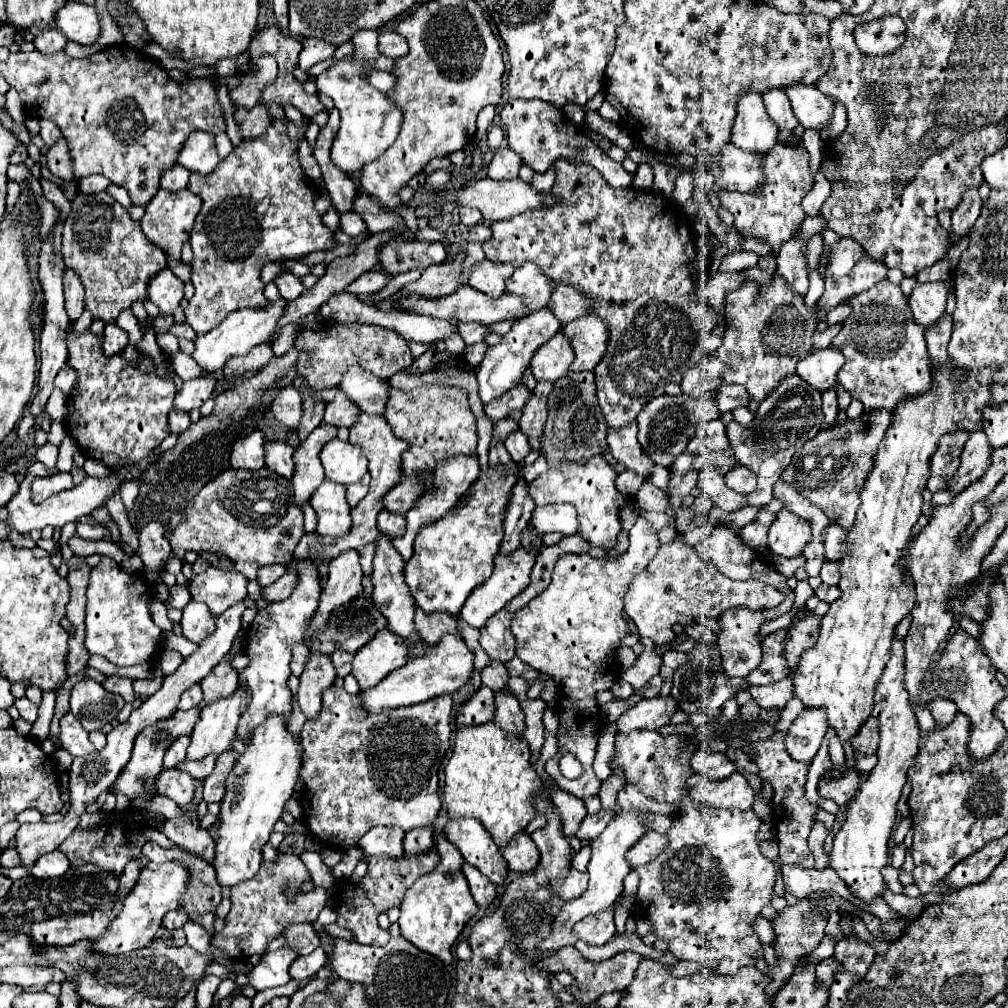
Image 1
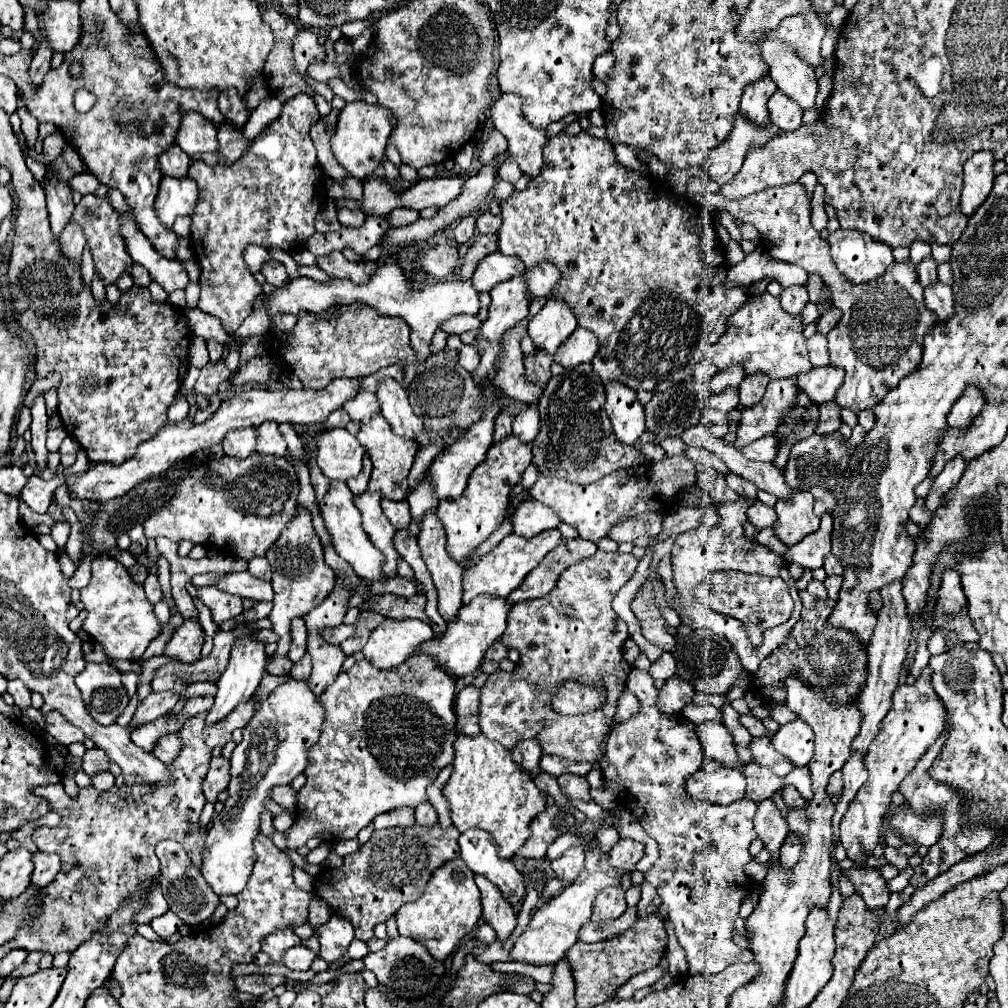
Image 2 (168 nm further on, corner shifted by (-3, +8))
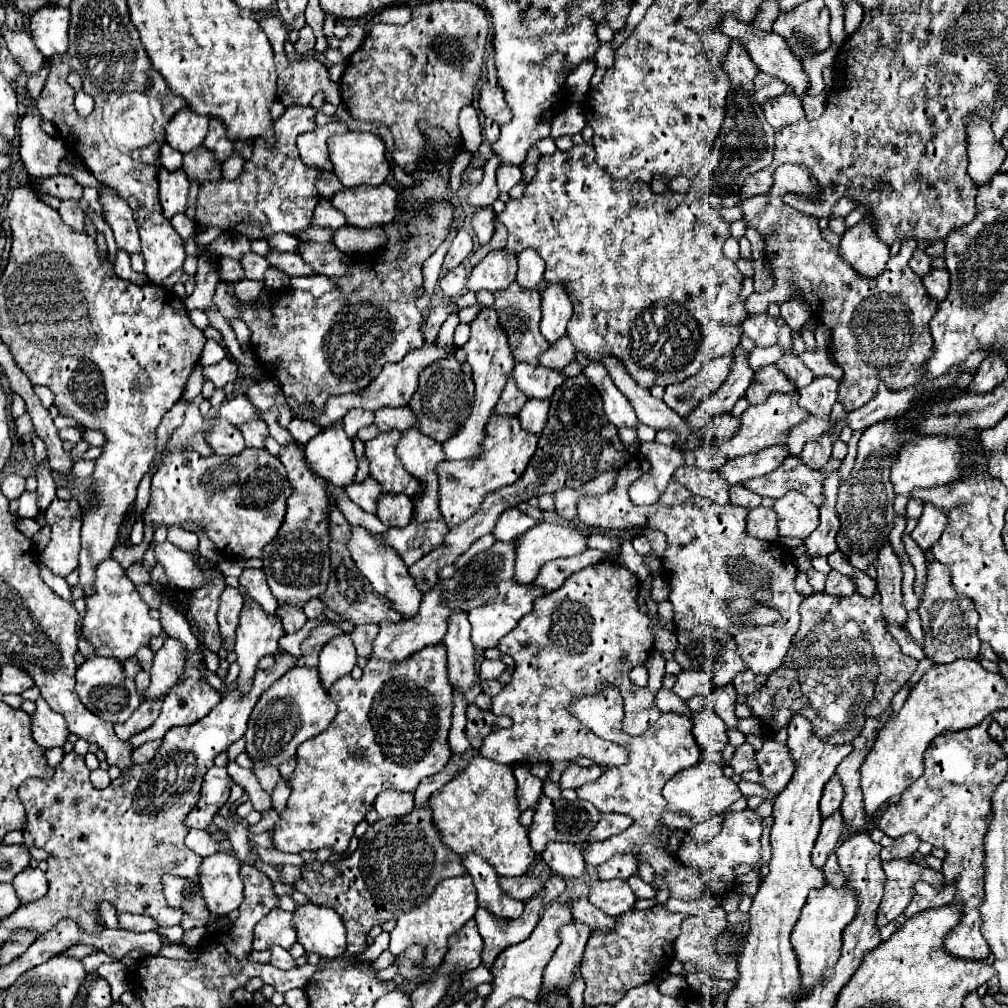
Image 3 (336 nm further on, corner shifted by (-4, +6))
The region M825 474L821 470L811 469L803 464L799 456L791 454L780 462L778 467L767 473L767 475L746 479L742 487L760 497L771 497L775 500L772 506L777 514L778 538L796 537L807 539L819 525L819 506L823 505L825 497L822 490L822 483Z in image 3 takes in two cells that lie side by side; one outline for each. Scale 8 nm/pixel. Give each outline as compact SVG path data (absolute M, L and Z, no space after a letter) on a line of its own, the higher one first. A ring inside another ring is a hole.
M791 454L774 471L746 479L742 487L762 498L771 497L773 500L783 497L790 490L798 491L819 508L825 501L822 490L825 476L821 470L811 469L803 464L799 456Z
M790 490L775 500L772 506L777 514L778 538L807 539L819 525L819 510L805 495Z

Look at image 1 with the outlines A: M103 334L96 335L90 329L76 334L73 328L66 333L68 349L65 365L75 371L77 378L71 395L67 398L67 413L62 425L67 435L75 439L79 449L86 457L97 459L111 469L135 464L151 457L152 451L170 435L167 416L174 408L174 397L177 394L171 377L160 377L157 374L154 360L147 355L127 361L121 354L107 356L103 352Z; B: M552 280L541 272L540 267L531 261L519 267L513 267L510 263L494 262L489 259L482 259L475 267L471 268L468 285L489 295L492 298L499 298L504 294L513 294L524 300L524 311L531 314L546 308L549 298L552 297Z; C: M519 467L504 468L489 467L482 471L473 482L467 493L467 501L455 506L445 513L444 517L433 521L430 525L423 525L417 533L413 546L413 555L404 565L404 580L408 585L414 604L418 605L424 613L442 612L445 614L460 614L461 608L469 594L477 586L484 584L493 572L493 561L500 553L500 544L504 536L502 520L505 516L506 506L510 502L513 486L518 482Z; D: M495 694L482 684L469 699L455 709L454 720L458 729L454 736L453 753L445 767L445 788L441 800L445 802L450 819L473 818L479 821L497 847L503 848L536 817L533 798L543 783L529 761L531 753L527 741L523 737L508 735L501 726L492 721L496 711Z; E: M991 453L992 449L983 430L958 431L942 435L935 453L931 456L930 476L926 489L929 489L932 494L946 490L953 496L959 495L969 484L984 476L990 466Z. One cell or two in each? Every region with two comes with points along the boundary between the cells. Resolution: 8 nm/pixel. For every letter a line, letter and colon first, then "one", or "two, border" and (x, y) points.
A: one
B: two, border (516, 267), (505, 280), (504, 293)
C: one
D: two, border (491, 720), (474, 724), (458, 728)
E: two, border (970, 432), (959, 455), (958, 466), (947, 480), (946, 489)

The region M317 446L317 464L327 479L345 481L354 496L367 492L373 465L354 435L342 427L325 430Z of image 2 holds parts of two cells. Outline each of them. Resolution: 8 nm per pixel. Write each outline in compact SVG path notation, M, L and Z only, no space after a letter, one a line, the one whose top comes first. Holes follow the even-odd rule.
M347 429L325 430L318 437L317 464L329 480L348 481L359 475L366 448Z
M365 456L365 459L363 459L362 471L360 471L359 475L346 481L348 488L352 491L354 496L359 496L362 495L362 493L367 492L372 468L371 459L369 459L368 456Z

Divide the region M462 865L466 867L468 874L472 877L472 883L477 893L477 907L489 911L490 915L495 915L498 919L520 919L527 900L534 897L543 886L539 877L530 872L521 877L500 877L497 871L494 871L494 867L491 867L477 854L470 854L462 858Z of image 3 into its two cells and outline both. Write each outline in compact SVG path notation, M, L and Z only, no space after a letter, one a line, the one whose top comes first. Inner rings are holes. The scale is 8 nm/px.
M470 854L462 858L462 865L466 867L472 877L472 883L477 893L477 907L489 911L498 919L517 920L521 918L526 902L512 899L501 890L500 875L494 871L489 863L477 854Z
M530 872L521 877L500 877L498 883L501 890L509 895L509 897L523 902L527 902L531 897L534 897L543 886L539 877L530 874Z

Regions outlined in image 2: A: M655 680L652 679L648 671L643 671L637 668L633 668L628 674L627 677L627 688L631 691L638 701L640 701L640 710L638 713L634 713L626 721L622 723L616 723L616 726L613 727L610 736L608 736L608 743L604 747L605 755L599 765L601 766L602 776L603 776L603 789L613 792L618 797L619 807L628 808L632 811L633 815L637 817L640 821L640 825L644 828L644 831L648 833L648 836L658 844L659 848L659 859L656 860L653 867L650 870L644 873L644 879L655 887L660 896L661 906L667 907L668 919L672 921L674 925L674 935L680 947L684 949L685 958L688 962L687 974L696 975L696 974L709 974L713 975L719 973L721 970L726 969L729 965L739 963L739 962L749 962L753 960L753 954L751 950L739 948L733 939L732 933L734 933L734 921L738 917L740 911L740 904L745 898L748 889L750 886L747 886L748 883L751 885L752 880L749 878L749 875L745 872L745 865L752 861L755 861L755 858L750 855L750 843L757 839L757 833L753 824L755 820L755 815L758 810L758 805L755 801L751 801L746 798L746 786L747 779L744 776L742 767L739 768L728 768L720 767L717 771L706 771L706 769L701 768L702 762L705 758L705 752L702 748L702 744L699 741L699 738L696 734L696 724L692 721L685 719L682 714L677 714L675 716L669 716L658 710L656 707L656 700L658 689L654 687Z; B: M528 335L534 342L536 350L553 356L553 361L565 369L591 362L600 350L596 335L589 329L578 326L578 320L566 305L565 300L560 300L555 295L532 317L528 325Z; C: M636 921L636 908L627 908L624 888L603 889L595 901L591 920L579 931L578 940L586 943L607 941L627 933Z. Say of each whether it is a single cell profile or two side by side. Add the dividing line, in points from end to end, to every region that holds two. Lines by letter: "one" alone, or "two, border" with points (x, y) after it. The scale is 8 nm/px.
A: two, border (700, 768), (685, 781), (684, 788), (691, 796), (718, 804), (728, 804), (745, 798)
B: two, border (579, 326), (557, 348), (554, 356)
C: two, border (627, 908), (619, 916), (611, 920), (593, 922), (591, 919)

